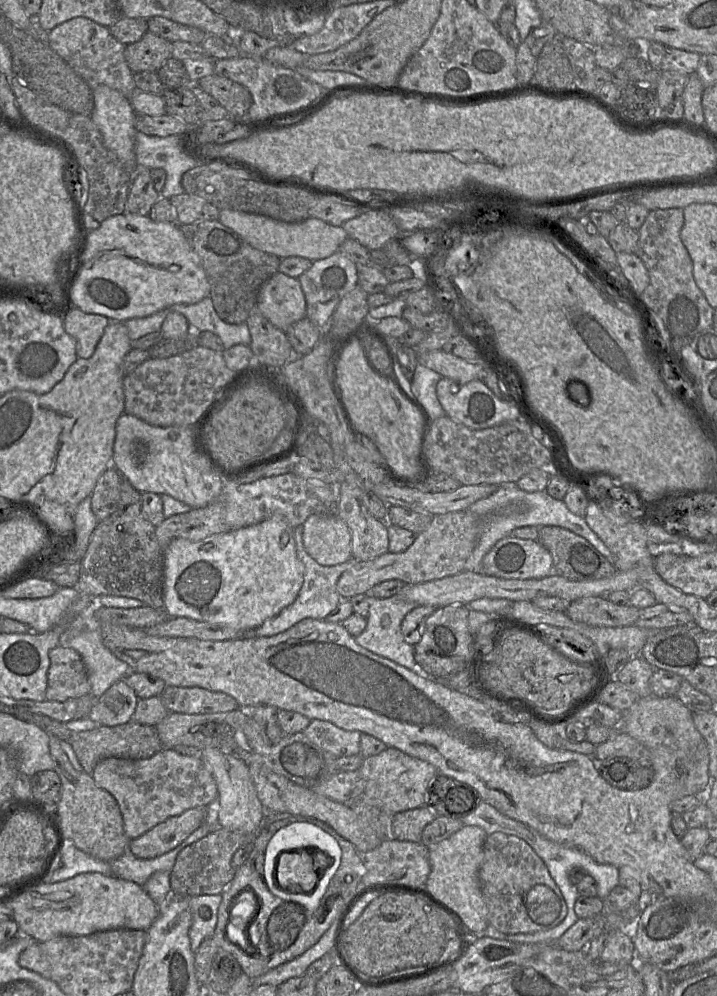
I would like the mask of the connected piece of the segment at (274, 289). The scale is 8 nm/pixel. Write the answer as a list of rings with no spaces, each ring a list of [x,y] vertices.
[[[280,271],[262,284],[257,307],[265,318],[284,332],[307,315],[306,300],[299,279]]]

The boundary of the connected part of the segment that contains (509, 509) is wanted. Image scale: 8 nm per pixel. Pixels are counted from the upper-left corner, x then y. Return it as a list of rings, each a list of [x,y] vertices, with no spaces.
[[[503,483],[490,496],[476,501],[466,510],[470,510],[482,519],[482,534],[473,552],[466,560],[463,571],[482,573],[482,560],[496,542],[523,526],[559,526],[568,529],[585,538],[612,565],[615,565],[615,556],[588,526],[585,518],[573,514],[563,500],[551,497],[546,491],[527,492],[520,489],[516,483]]]

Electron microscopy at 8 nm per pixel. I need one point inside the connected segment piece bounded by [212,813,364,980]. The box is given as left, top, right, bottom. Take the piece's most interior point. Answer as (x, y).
(286, 924)

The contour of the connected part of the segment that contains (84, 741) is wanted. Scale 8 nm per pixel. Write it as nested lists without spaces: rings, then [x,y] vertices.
[[[7,706],[6,713],[21,721],[35,724],[47,734],[53,734],[55,738],[68,742],[82,765],[82,771],[89,775],[92,774],[94,767],[102,759],[111,757],[127,760],[145,759],[153,756],[163,748],[155,726],[139,724],[134,720],[117,726],[99,725],[90,731],[72,732],[66,728],[65,723],[60,723],[42,714],[32,713],[24,708]]]

